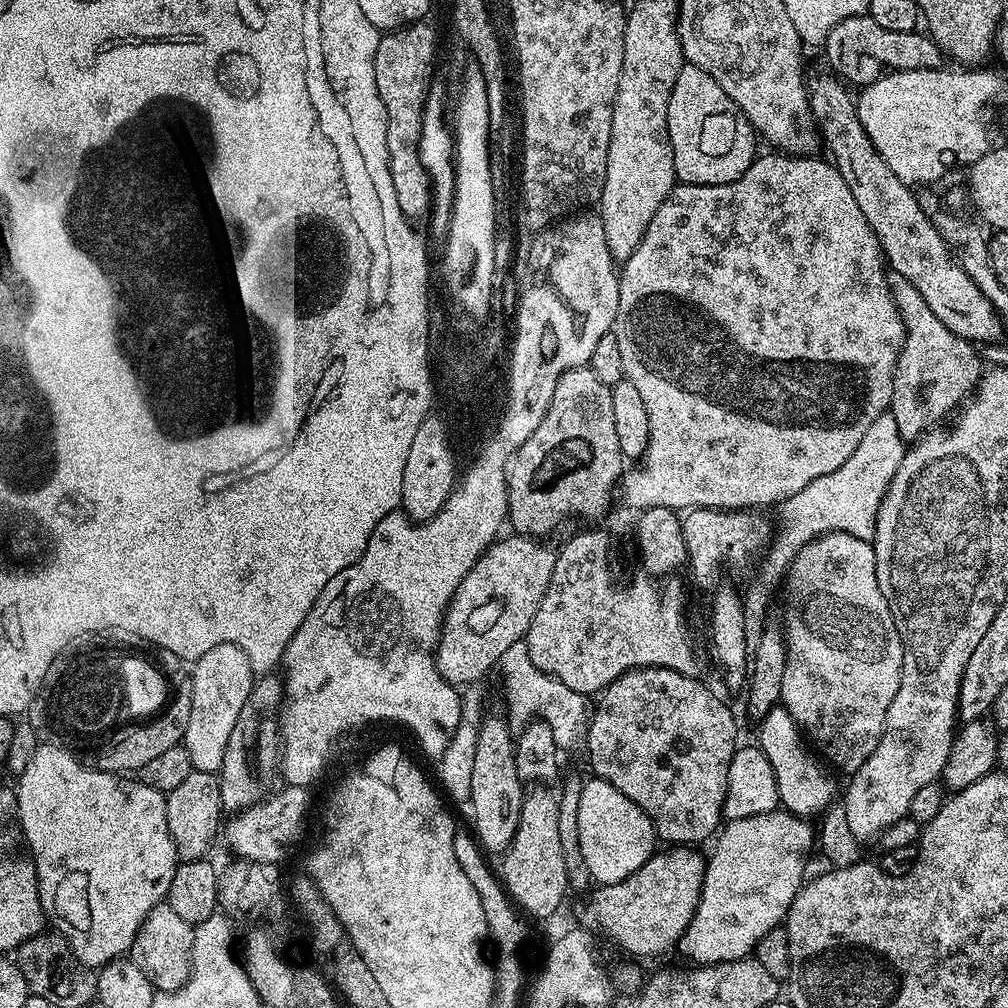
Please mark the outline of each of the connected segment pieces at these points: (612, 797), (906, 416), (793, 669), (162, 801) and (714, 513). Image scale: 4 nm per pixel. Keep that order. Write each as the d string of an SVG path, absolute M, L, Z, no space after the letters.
M591 779L584 780L582 798L578 798L578 842L582 846L584 865L589 877L597 885L622 882L622 878L634 874L634 870L638 870L638 866L645 864L652 853L657 851L658 837L652 828L652 819L637 804L630 802L622 790L614 790L614 786L605 780Z
M889 275L888 288L904 323L904 341L894 370L890 411L894 422L898 422L898 434L905 442L915 442L944 422L940 420L947 421L975 393L982 367L977 349L948 330L906 278Z
M823 532L800 547L792 559L786 584L787 580L788 605L782 619L786 668L782 674L780 704L794 718L811 747L833 769L854 773L866 762L884 732L888 707L894 702L894 694L898 694L904 657L904 643L900 641L890 606L886 606L882 590L878 590L874 550L869 541L854 538L854 534Z
M51 742L37 743L34 754L26 762L26 770L18 774L20 780L14 784L16 793L16 815L20 817L20 830L25 845L36 867L38 878L38 894L42 902L47 923L70 946L70 950L89 970L99 970L111 960L119 960L131 949L134 938L150 910L158 906L167 897L170 890L170 882L178 865L174 838L170 838L170 826L166 826L166 796L165 793L154 790L154 786L146 786L139 778L125 778L110 772L100 772L99 769L82 764L77 756L67 752L58 744Z
M693 508L683 517L688 551L686 568L692 571L692 580L698 587L711 589L721 579L720 567L723 564L744 564L760 547L763 549L769 543L770 528L768 532L768 520L764 515L760 510Z

